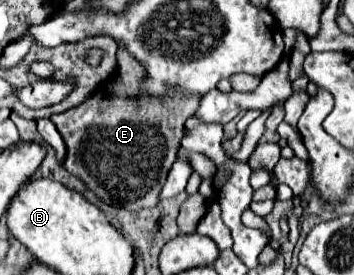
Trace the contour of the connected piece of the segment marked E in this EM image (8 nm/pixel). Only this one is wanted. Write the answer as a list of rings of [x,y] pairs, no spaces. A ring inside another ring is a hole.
[[[119,46],[115,82],[111,78],[81,106],[51,116],[51,122],[67,144],[65,170],[85,182],[103,204],[131,212],[153,208],[159,202],[159,190],[169,168],[177,160],[175,154],[177,144],[183,138],[183,124],[199,106],[199,98],[175,98],[175,102],[143,98],[141,102],[135,102],[129,96],[137,92],[141,76],[143,68],[139,62]]]

